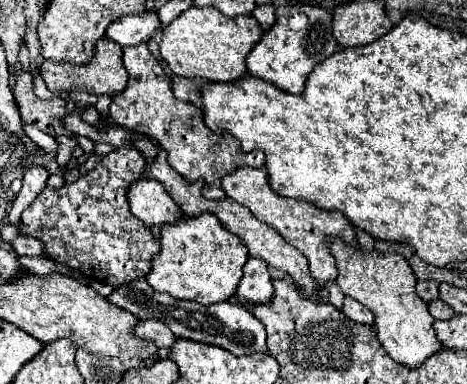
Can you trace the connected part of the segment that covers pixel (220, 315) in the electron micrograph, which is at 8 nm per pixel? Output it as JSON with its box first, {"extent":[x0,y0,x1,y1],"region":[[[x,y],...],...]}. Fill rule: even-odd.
{"extent":[107,277,267,355],"region":[[[141,277],[139,281],[127,283],[119,289],[113,289],[113,293],[107,297],[113,305],[131,311],[139,319],[157,319],[163,321],[177,337],[201,341],[201,343],[211,343],[217,347],[223,347],[231,351],[233,355],[253,355],[253,353],[267,353],[265,345],[265,329],[263,325],[251,315],[249,309],[237,303],[215,303],[211,307],[195,303],[195,301],[179,301],[173,299],[171,295],[165,293],[155,293],[149,283]]]}

